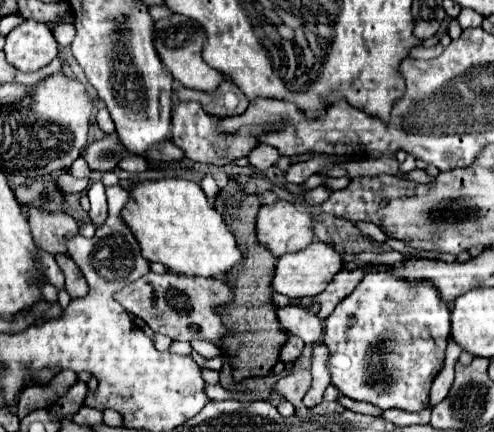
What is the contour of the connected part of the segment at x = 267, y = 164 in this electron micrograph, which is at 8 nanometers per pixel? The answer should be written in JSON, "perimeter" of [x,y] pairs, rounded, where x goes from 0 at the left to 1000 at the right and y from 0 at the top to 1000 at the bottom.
{"perimeter":[[[524,333],[520,343],[512,343],[512,352],[504,356],[504,380],[516,384],[524,398],[536,398],[540,389],[549,389],[561,370],[569,366],[565,347],[545,338],[545,333]]]}

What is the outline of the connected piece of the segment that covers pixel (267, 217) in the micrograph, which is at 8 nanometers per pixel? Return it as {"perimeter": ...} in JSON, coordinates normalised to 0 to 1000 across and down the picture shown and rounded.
{"perimeter":[[[561,463],[549,477],[532,477],[520,500],[520,546],[553,583],[573,593],[601,583],[638,556],[634,500],[605,486],[581,463]]]}

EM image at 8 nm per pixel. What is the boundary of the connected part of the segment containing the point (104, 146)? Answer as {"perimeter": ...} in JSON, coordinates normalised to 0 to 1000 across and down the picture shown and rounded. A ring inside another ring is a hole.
{"perimeter":[[[225,310],[225,315],[213,315],[209,324],[184,329],[168,366],[176,370],[184,394],[225,394],[237,384],[245,366],[245,347],[249,347],[249,333],[237,324],[237,310]]]}

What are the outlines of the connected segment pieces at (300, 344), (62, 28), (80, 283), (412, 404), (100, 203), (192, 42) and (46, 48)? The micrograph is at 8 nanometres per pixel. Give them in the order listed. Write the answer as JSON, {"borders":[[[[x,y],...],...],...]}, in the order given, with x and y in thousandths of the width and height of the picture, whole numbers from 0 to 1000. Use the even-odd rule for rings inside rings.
{"borders":[[[[585,778],[581,792],[573,796],[569,815],[565,815],[565,829],[569,829],[573,838],[597,838],[597,833],[613,819],[613,806],[617,806],[617,792],[613,792],[609,782]]],[[[115,56],[107,79],[111,79],[119,102],[140,106],[148,97],[148,88],[152,88],[152,60],[144,60],[144,56]]],[[[111,588],[111,602],[115,602],[119,620],[123,620],[128,634],[132,634],[132,671],[140,676],[140,685],[144,685],[144,690],[164,690],[164,685],[172,685],[172,676],[176,676],[180,667],[176,667],[172,644],[164,639],[164,625],[156,620],[156,611],[152,611],[136,588]]],[[[787,630],[743,634],[727,653],[727,662],[698,694],[690,694],[674,727],[662,736],[654,792],[666,801],[670,815],[666,829],[670,884],[698,917],[731,931],[751,931],[771,949],[808,944],[820,954],[852,954],[868,940],[872,884],[897,852],[909,764],[913,764],[909,713],[868,648],[820,648]],[[706,731],[723,736],[719,755],[711,759],[702,759]]],[[[188,421],[180,444],[176,444],[180,463],[184,463],[184,486],[180,500],[188,509],[188,519],[209,519],[213,500],[217,500],[217,458],[213,458],[213,431],[209,421]]],[[[354,32],[346,42],[314,51],[314,111],[318,111],[330,148],[338,153],[338,162],[350,171],[350,181],[362,185],[374,204],[431,213],[455,185],[455,171],[447,171],[443,162],[435,162],[411,144],[411,134],[407,134],[411,102],[415,102],[415,69],[407,69],[403,51],[395,51],[379,37]]],[[[55,42],[10,83],[10,130],[43,167],[71,167],[115,130],[115,97],[87,51]]]]}

